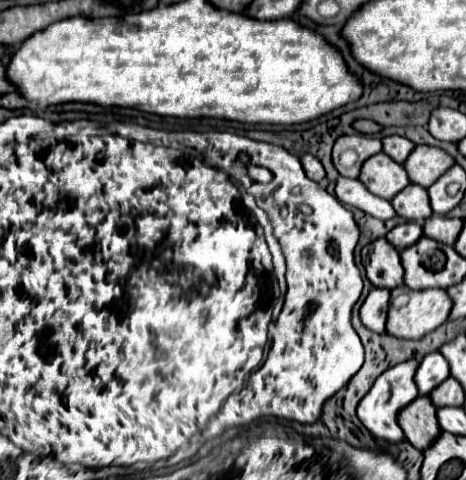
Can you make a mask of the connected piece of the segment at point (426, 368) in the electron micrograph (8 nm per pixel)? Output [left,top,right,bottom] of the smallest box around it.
[414,351,450,395]

